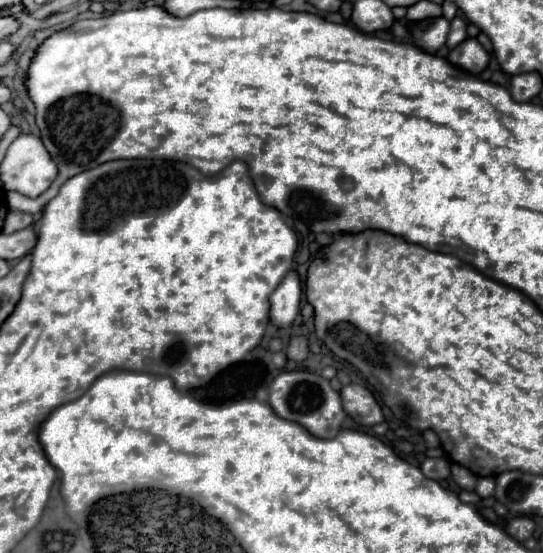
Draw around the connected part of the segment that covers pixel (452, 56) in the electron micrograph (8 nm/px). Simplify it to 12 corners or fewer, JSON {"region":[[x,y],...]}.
{"region":[[466,38],[448,60],[470,74],[480,74],[490,56],[476,38]]}

